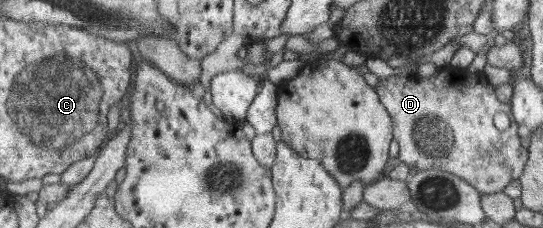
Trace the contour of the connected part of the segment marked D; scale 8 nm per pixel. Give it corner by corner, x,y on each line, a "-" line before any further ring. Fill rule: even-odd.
446,66
428,77
414,74
381,78
376,91
393,120
400,159
409,166
416,167
416,170
449,171
464,179
481,194
491,194
502,191
509,182
517,180
523,164
527,164
527,152
519,144
515,126
509,126
512,110
509,110
507,104
501,104
495,86
490,85
483,74
471,75
464,69

